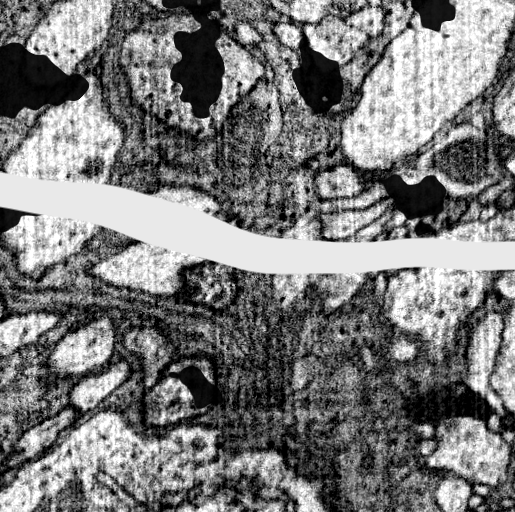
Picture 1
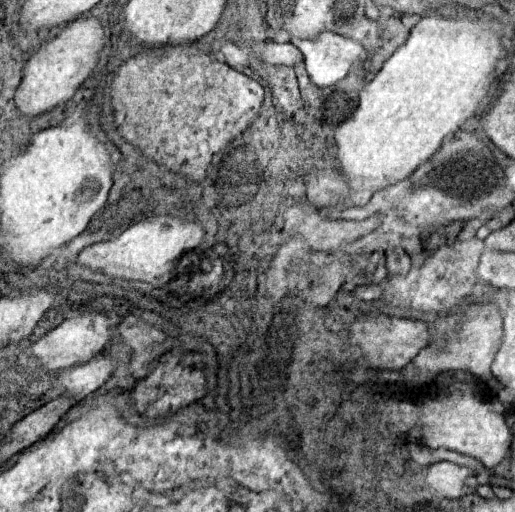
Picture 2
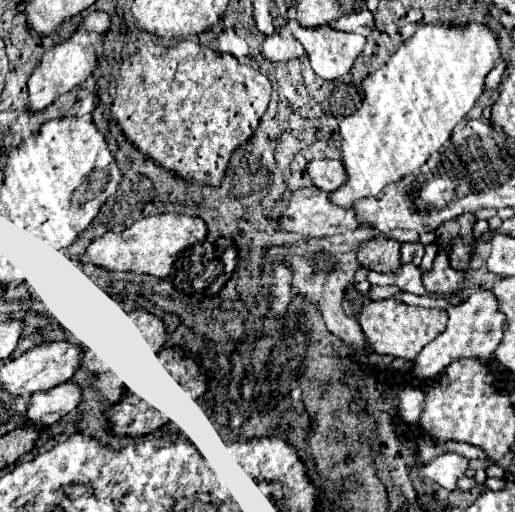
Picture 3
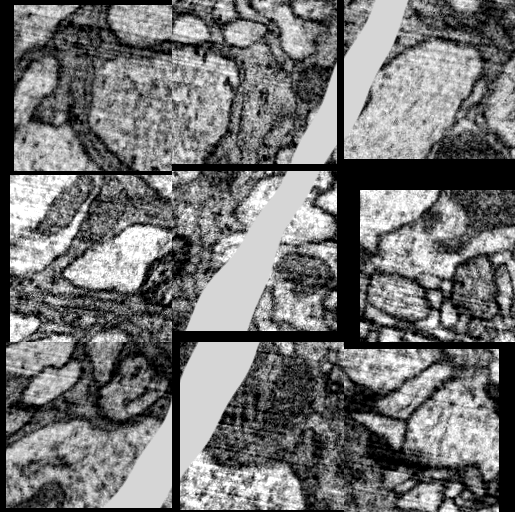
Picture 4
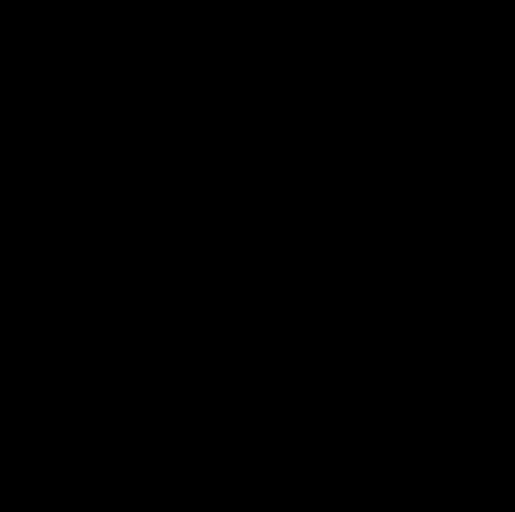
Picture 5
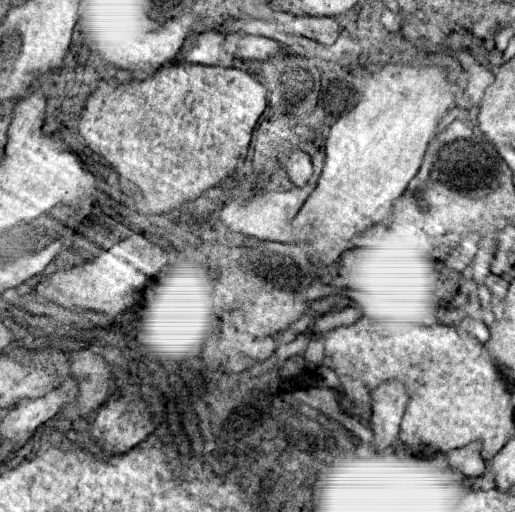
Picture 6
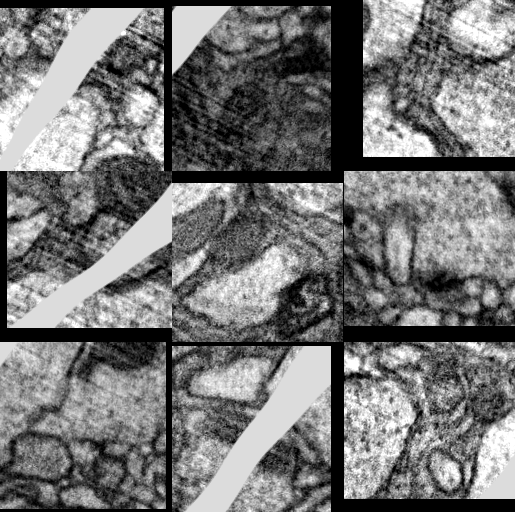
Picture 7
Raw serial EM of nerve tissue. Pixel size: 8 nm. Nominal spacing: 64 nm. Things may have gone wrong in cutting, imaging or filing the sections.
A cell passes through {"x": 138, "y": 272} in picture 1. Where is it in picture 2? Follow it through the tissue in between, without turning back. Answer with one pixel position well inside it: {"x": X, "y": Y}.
{"x": 149, "y": 250}

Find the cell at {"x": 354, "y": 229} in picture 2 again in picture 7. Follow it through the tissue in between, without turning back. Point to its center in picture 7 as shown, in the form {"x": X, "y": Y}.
{"x": 241, "y": 382}

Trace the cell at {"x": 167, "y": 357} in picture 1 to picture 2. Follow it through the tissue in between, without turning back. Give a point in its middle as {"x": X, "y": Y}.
{"x": 146, "y": 342}

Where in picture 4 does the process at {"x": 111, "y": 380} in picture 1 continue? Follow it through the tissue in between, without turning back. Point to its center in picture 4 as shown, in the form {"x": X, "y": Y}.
{"x": 50, "y": 384}

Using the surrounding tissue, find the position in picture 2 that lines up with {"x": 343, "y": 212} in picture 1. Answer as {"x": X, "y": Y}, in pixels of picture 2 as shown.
{"x": 342, "y": 221}

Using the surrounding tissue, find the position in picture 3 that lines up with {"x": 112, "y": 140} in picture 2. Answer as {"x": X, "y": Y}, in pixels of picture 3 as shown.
{"x": 123, "y": 130}

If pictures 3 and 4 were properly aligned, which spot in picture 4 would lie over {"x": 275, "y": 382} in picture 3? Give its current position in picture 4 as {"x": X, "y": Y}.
{"x": 285, "y": 404}

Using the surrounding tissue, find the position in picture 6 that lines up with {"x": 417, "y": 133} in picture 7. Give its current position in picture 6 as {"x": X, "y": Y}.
{"x": 62, "y": 155}

